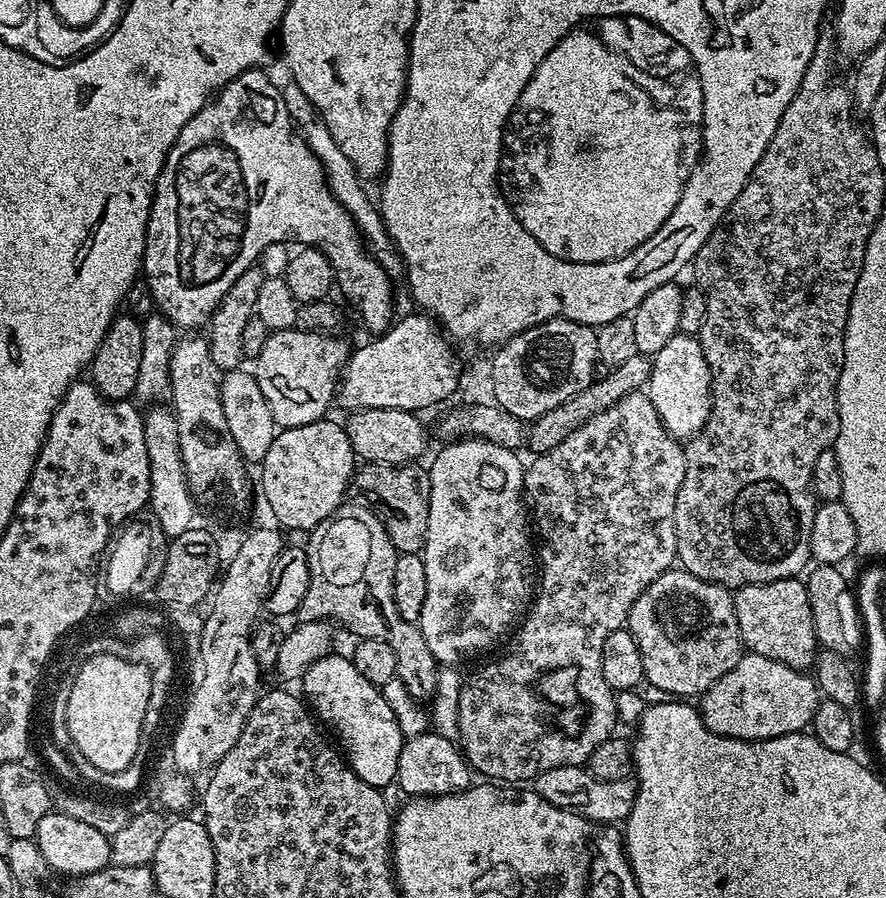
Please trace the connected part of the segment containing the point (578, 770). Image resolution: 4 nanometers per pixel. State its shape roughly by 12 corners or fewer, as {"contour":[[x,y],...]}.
{"contour":[[578,764],[538,774],[546,802],[611,825],[628,819],[631,779],[606,782]]}

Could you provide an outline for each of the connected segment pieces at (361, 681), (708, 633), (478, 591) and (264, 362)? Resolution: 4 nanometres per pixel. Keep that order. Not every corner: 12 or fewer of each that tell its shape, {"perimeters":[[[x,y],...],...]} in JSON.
{"perimeters":[[[347,655],[318,658],[303,695],[354,774],[387,789],[406,737]],[[679,566],[630,606],[645,681],[699,698],[745,655],[733,593]],[[479,438],[428,468],[419,626],[460,666],[538,588],[525,465]],[[269,331],[254,375],[277,429],[329,415],[350,347]]]}

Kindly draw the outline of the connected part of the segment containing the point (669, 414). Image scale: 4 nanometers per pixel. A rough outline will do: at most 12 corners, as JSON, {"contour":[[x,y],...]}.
{"contour":[[697,337],[655,352],[646,391],[658,421],[687,442],[712,413]]}

